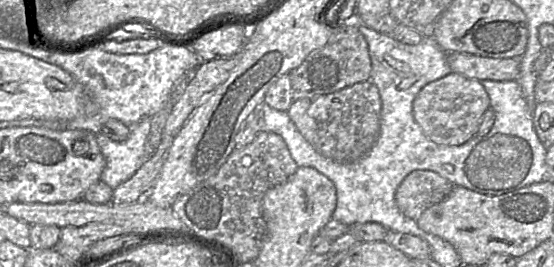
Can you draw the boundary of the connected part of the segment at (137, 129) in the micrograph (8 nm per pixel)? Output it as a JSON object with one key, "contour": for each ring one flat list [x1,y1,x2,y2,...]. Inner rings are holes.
{"contour":[[151,117,142,118,128,126,129,135,124,141,114,141,102,132,96,134,97,144,105,158,105,167,100,175,100,181,105,182,112,189,128,180,146,160,146,140,150,132]]}

